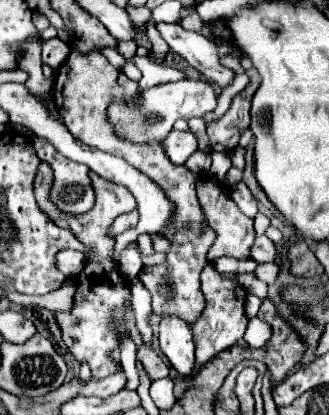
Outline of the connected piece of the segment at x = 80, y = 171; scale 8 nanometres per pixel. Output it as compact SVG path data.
M35 136L33 146L39 160L47 160L53 168L55 184L51 188L51 200L59 206L59 210L69 214L85 214L87 210L91 210L95 200L89 180L89 168L61 156L61 152L57 152L57 148L49 144L49 140Z

